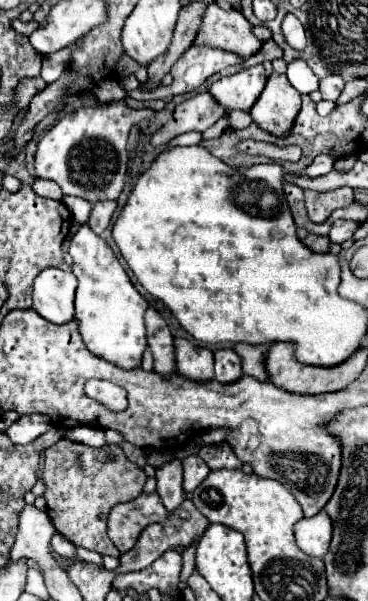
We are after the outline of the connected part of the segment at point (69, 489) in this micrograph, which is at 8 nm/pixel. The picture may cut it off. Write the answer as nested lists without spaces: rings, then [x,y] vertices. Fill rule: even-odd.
[[[63,438],[45,450],[45,466],[41,478],[45,482],[43,496],[47,500],[47,514],[57,532],[75,546],[93,550],[101,556],[117,558],[119,550],[107,536],[107,514],[115,504],[135,500],[135,496],[143,492],[147,480],[145,472],[129,462],[119,446],[97,450]]]

